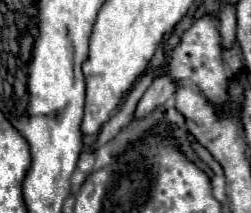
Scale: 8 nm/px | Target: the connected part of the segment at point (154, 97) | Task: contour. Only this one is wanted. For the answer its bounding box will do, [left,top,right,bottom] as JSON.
[134,76,174,118]

